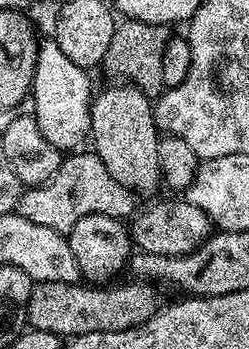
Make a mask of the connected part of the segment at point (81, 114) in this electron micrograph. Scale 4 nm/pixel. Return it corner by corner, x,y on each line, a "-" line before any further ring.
52,41
39,42
32,88
33,117
40,133
44,133
44,137
48,137
48,141
52,141
52,145
56,145
63,153
77,148
77,143
87,138
92,102
89,77
88,71
73,64
58,45

